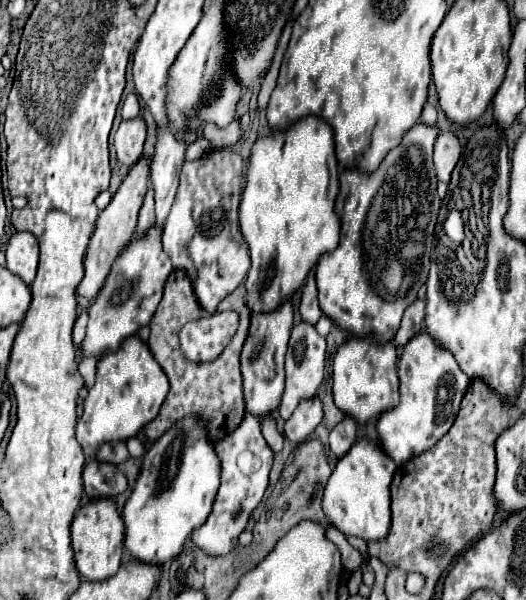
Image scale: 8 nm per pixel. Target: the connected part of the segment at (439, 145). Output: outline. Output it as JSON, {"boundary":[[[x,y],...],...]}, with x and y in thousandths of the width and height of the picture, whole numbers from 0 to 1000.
{"boundary":[[[838,222],[827,235],[827,255],[823,272],[831,285],[831,298],[842,305],[854,305],[857,285],[865,282],[873,262],[876,262],[876,242],[861,222]]]}

